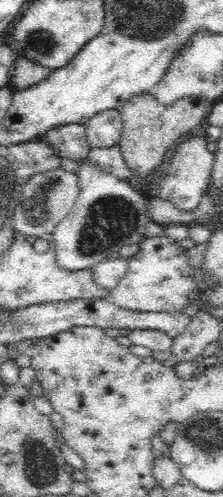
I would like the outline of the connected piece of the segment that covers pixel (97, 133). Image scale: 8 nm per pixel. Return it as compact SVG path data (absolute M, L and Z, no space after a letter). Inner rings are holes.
M105 109L93 115L85 124L85 129L92 148L113 147L121 141L122 117L115 109Z

